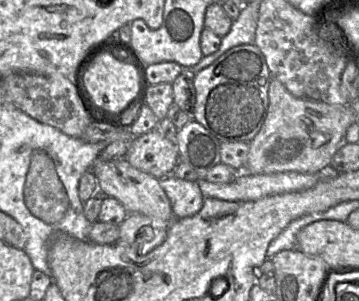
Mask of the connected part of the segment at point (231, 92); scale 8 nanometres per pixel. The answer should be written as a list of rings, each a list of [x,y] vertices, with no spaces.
[[[255,44],[233,47],[195,74],[196,92],[191,119],[200,123],[220,142],[249,143],[260,131],[268,111],[271,73]]]

